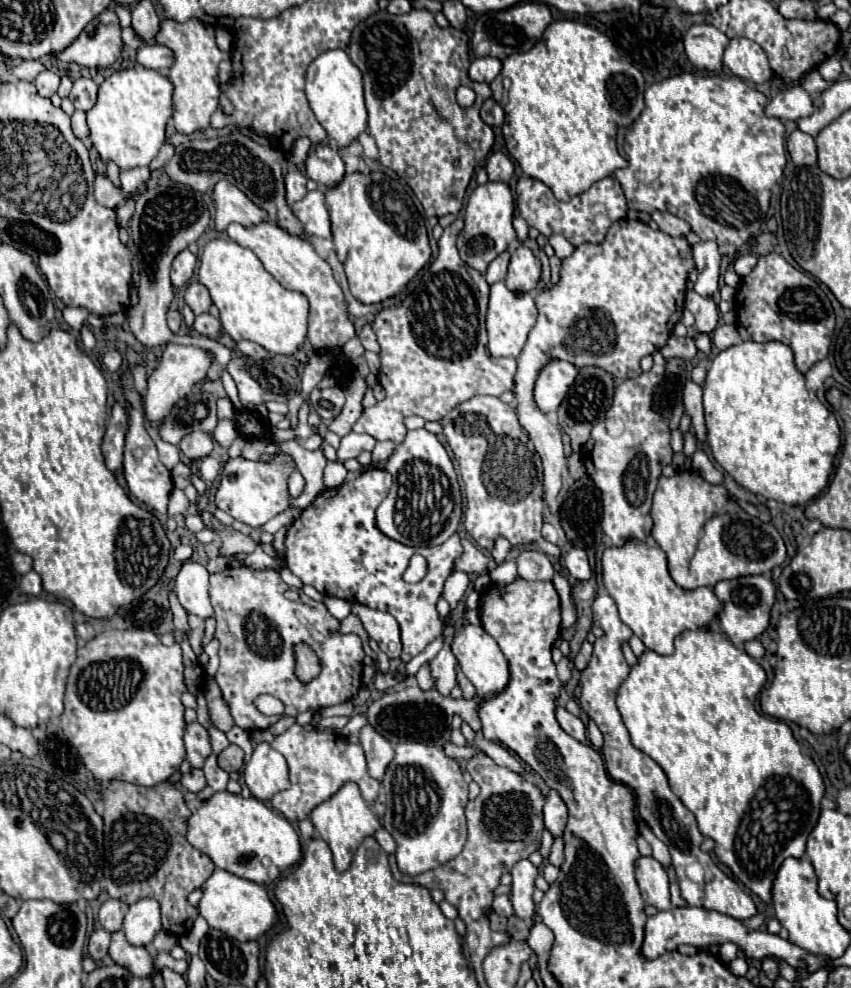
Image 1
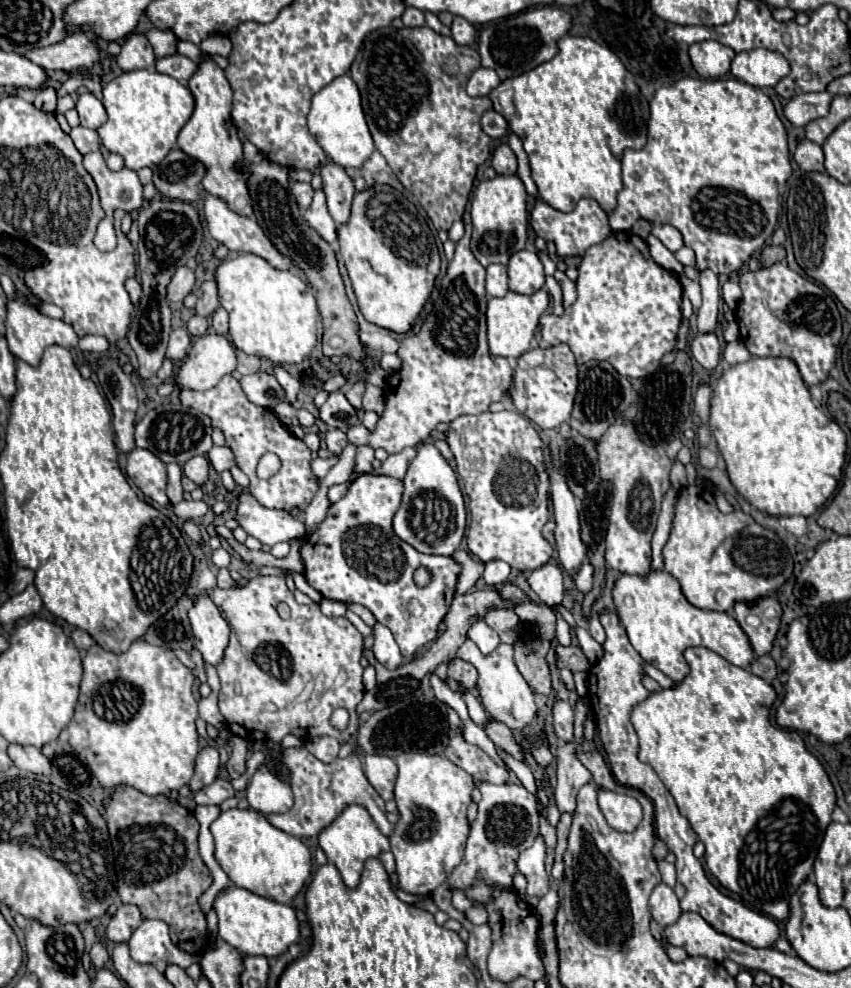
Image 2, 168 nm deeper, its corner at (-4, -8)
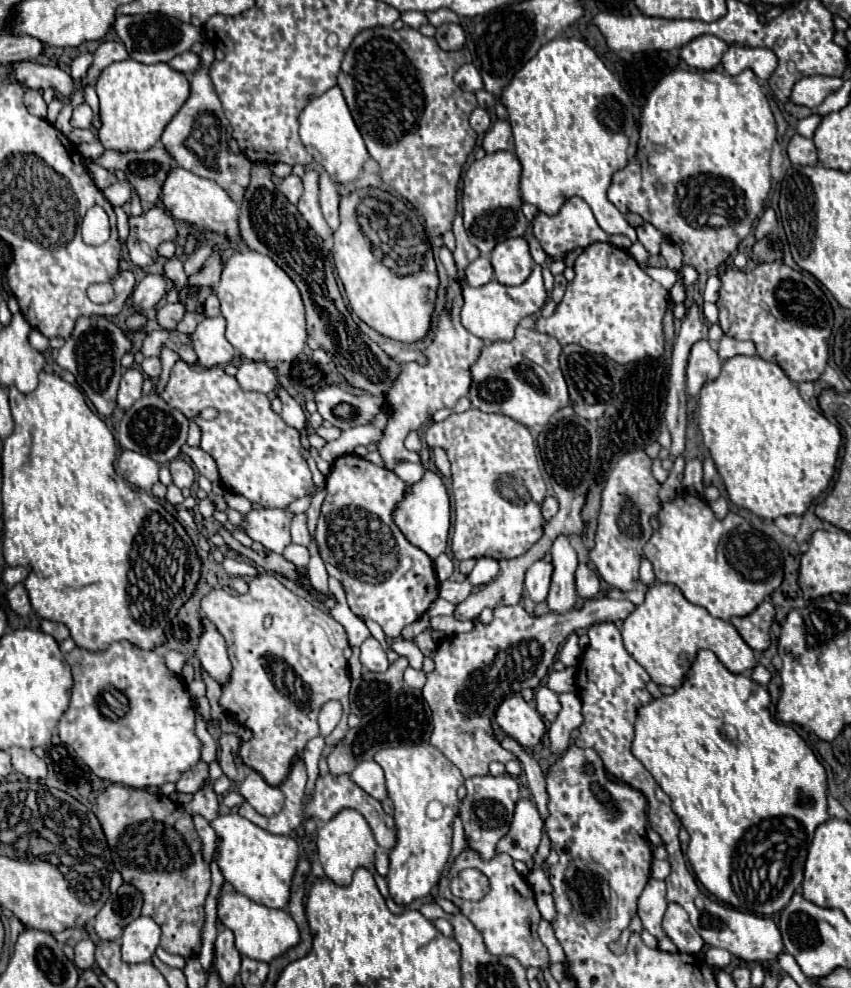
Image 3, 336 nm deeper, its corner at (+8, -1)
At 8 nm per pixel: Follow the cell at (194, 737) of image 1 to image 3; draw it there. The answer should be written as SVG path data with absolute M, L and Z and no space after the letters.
M198 761L194 767L190 767L186 773L182 773L180 781L176 783L176 791L180 791L180 793L196 793L206 777L208 777L208 763Z

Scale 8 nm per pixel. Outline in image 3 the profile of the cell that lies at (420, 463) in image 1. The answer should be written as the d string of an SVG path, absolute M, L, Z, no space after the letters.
M424 469L424 477L420 481L408 483L408 491L404 493L404 499L398 501L394 509L394 521L412 545L420 547L432 559L444 553L448 543L448 529L450 529L450 497L442 481L442 475L438 471Z

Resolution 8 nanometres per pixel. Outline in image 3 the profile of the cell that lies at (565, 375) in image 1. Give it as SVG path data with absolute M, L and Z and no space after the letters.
M516 329L512 341L496 341L486 345L478 363L472 365L470 401L486 413L504 413L526 427L544 425L556 411L568 405L568 387L562 377L558 357L562 345L534 329Z

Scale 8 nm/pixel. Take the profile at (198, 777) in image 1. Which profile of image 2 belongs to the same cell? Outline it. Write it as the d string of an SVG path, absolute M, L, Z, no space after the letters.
M216 778L214 784L206 786L202 792L194 794L194 800L196 804L204 804L204 806L210 806L210 804L216 804L220 806L226 798L232 798L236 792L232 788L232 784L228 780L222 780L222 778Z

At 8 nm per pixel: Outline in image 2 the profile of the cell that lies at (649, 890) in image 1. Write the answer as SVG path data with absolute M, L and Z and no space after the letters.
M658 884L652 890L652 896L650 896L650 914L652 914L652 918L658 922L658 926L662 930L678 920L682 910L680 910L678 898L676 898L676 894L674 894L674 890L670 886Z

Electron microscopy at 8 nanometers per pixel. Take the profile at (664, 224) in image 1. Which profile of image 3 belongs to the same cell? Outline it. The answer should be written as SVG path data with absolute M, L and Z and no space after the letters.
M644 223L644 225L636 227L636 233L638 233L638 241L650 251L650 255L660 253L660 243L664 239L662 231L658 231L652 223Z

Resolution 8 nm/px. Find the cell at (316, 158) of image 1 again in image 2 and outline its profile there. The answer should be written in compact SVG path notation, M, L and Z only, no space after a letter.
M324 164L320 168L322 180L324 180L324 194L328 200L330 216L336 224L346 224L350 218L350 204L354 196L354 182L346 174L344 168L338 168L336 164Z

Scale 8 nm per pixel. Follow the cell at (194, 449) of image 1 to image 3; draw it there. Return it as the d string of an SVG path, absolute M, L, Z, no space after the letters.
M174 459L170 461L170 473L172 473L172 479L174 479L174 485L184 489L184 487L192 487L194 481L196 481L196 473L192 469L192 465L184 459Z

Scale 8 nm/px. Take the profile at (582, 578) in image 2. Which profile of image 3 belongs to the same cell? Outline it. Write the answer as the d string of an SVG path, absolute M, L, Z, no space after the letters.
M584 563L578 565L576 569L576 591L580 597L594 597L600 591L600 579L594 571L590 571Z

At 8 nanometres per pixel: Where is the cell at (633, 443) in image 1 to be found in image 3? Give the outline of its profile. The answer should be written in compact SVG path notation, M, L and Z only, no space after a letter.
M630 451L622 455L622 459L607 478L601 495L595 545L590 551L590 559L608 585L622 591L630 591L636 587L642 547L652 535L648 519L652 513L660 511L658 491L660 483L652 475L652 459L644 451Z

